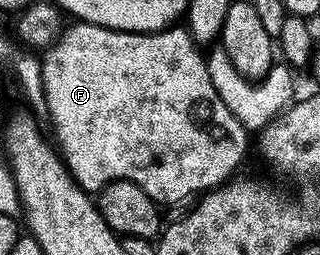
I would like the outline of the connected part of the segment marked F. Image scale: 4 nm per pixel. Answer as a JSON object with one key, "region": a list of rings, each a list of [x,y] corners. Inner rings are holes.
{"region":[[[72,23],[63,30],[55,42],[47,46],[40,63],[42,87],[44,88],[43,108],[48,109],[48,117],[52,120],[52,129],[56,132],[56,141],[59,152],[62,154],[68,172],[75,179],[76,184],[85,191],[103,190],[104,186],[111,185],[113,181],[129,181],[142,191],[151,201],[161,206],[172,205],[175,201],[184,201],[191,193],[203,194],[205,191],[219,189],[221,185],[233,180],[237,176],[236,168],[244,161],[244,152],[248,149],[249,130],[244,128],[239,119],[222,103],[218,91],[214,91],[214,83],[210,83],[210,71],[205,54],[199,53],[198,42],[192,38],[191,33],[184,27],[169,27],[159,33],[124,33],[120,29],[107,29],[101,25],[87,23]]]}

